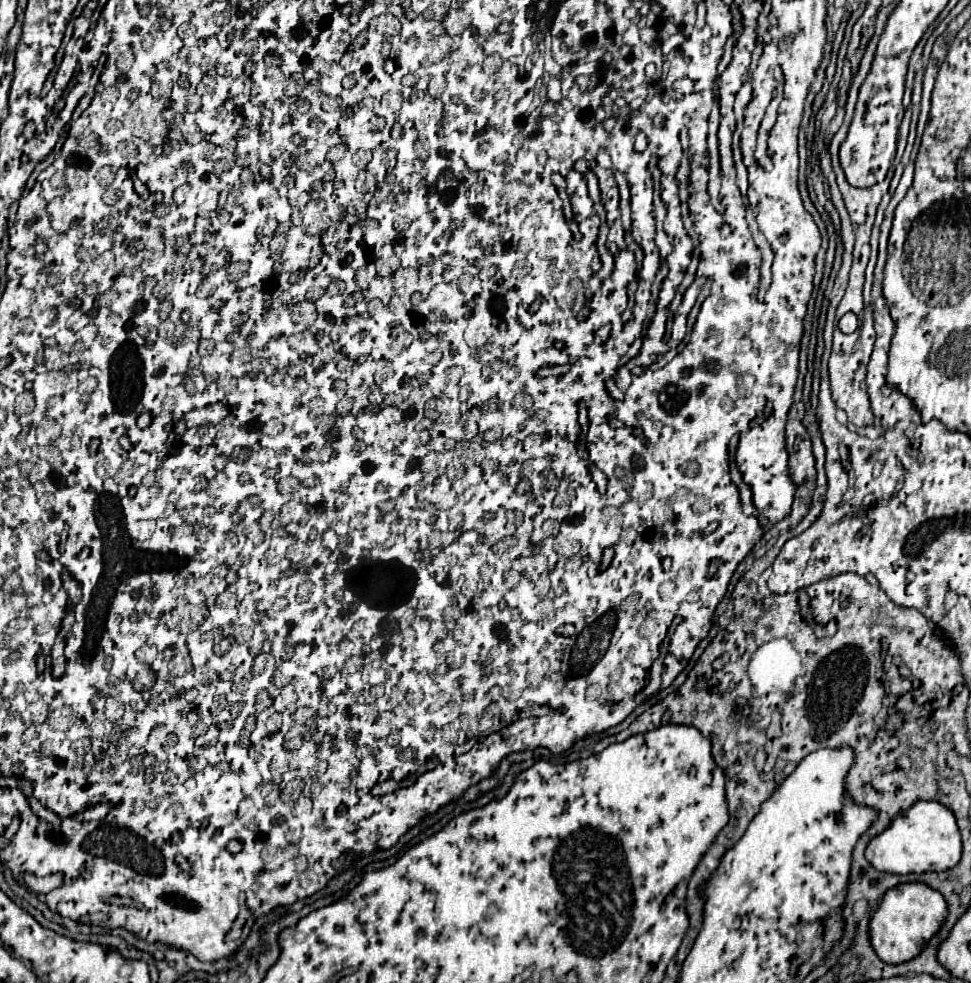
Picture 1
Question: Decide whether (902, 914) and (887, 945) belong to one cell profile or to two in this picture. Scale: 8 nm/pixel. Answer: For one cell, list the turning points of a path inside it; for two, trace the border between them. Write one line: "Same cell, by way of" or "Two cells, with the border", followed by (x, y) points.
Same cell, by way of (891, 929)

